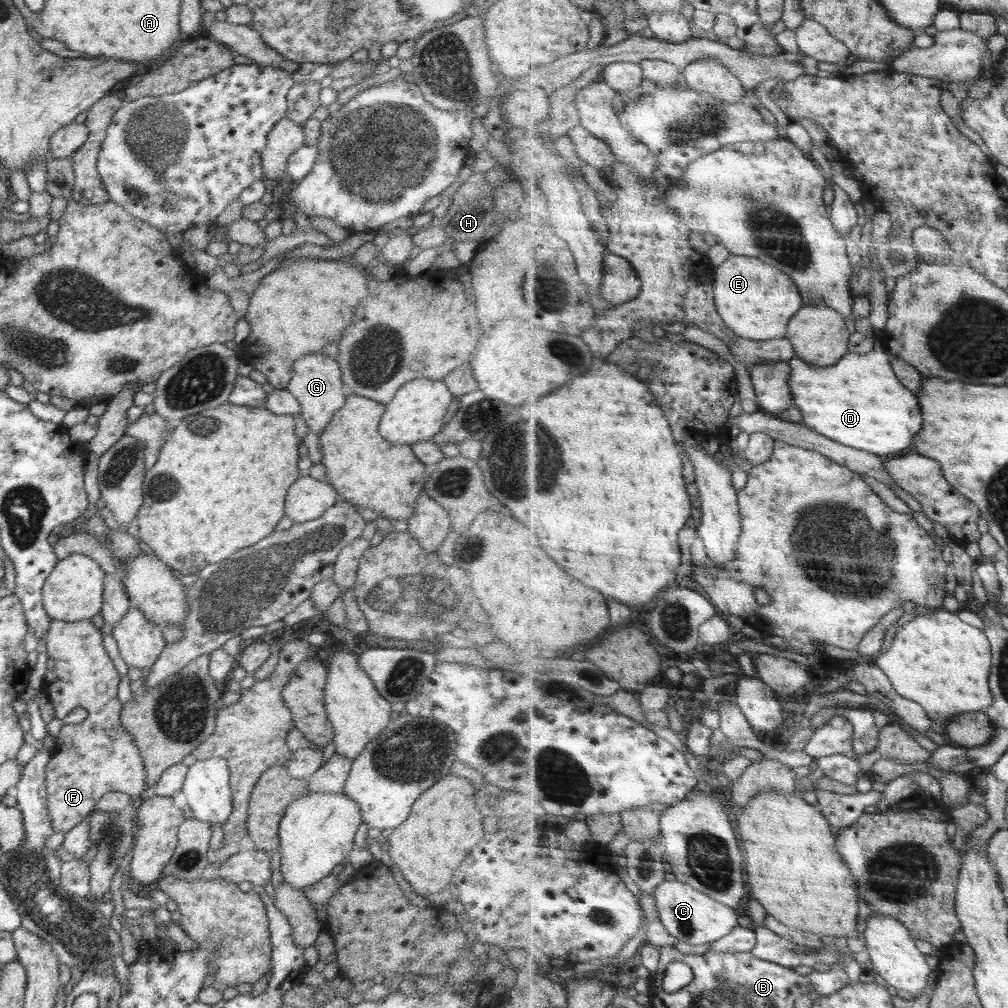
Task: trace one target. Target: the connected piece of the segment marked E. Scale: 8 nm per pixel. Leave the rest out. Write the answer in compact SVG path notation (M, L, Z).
M732 254L728 262L724 261L716 268L715 295L717 306L727 325L740 337L768 341L784 338L789 333L792 318L804 308L805 298L792 276L782 270L762 262L760 258Z

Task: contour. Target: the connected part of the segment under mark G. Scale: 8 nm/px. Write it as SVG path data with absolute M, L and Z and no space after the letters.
M323 353L305 354L296 359L286 389L298 399L301 406L300 416L304 419L307 428L317 435L327 428L336 410L344 406L348 395L338 363Z

